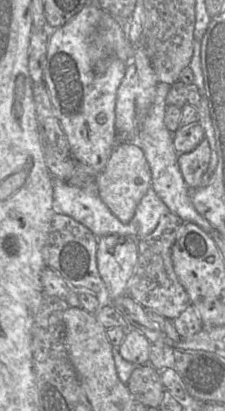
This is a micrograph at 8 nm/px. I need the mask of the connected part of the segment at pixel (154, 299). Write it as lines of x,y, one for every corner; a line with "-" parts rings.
168,212
160,218
151,234
137,241
138,260
127,283
128,296
145,309
151,309
171,320
190,306
189,296
175,273
172,257
172,249
183,224
179,216

